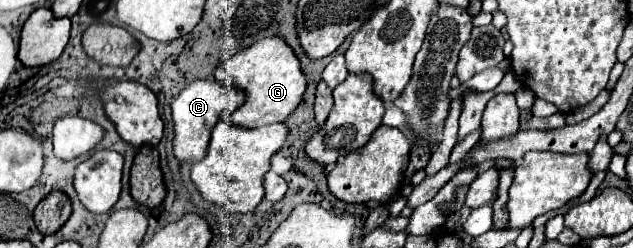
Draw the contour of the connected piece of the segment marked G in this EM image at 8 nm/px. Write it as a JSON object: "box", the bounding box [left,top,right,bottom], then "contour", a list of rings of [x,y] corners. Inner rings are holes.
{"box":[215,36,307,128],"contour":[[[267,36],[263,40],[257,40],[249,48],[241,50],[229,60],[227,68],[219,68],[215,72],[215,78],[247,92],[245,104],[235,112],[231,112],[229,122],[249,128],[285,122],[285,118],[299,106],[307,90],[301,62],[295,56],[293,48],[289,48],[289,44],[281,36]]]}

